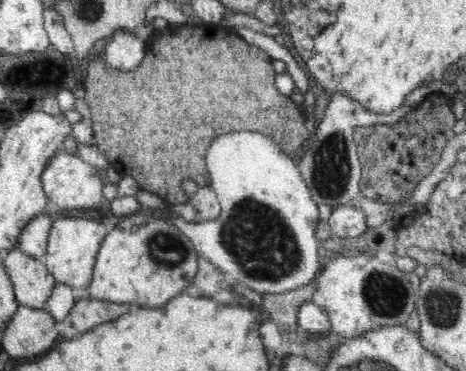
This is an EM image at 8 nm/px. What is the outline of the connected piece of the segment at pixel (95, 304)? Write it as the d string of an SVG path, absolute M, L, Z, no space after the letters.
M88 297L77 300L74 307L70 309L70 321L77 331L88 331L100 325L102 321L112 321L126 313L126 305L116 305L106 300L98 300Z

